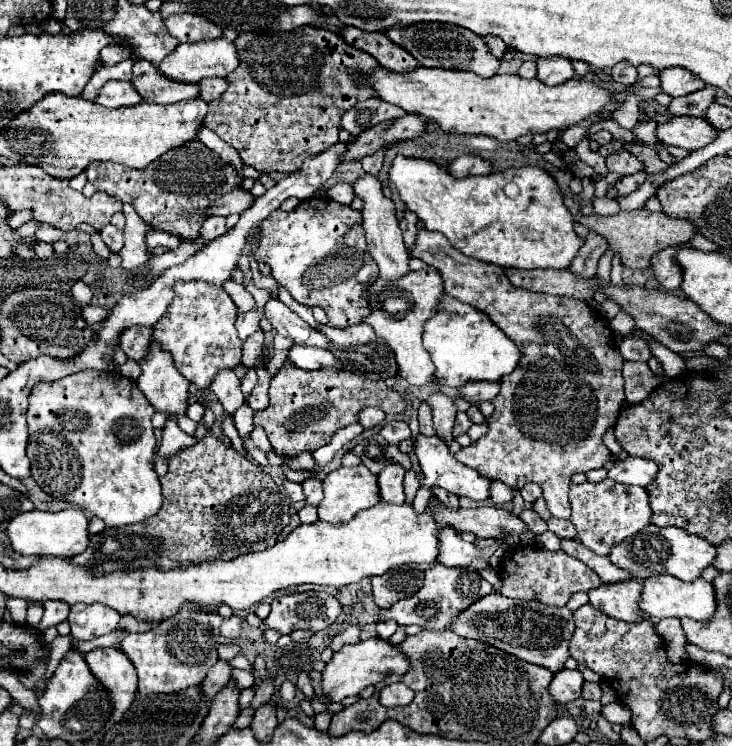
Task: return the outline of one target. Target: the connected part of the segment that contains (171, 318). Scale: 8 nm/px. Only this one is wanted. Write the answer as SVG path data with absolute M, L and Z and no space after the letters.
M176 283L176 295L168 311L154 325L154 339L164 345L176 359L178 371L200 389L210 387L212 377L220 369L234 369L240 363L242 341L236 333L236 305L230 295L220 287L208 287L206 283Z

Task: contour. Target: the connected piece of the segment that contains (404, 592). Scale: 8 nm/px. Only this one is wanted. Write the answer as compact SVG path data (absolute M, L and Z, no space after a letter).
M398 567L380 577L372 577L374 603L382 609L392 607L396 601L414 595L424 583L424 571L418 567Z

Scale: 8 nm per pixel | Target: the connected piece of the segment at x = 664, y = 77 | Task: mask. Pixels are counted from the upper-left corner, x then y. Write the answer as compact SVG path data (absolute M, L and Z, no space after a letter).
M668 67L660 71L660 81L664 93L668 93L670 97L682 97L706 87L702 79L698 79L692 71L686 71L684 67Z

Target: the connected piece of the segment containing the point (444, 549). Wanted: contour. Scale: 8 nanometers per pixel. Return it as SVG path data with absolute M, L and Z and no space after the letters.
M448 527L442 535L440 535L440 563L450 565L450 567L476 567L486 569L490 567L488 559L492 555L492 551L488 549L480 549L474 543L464 541L452 527Z

